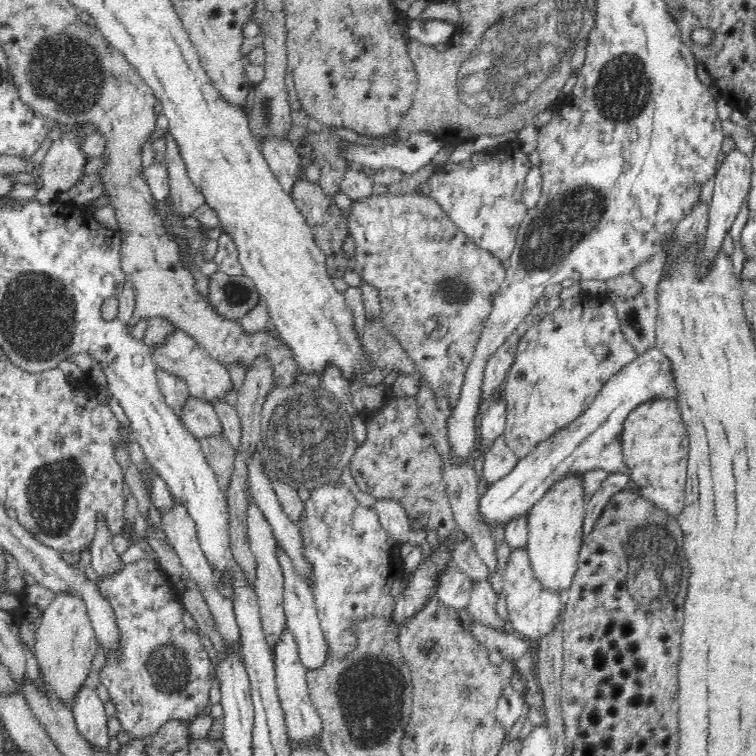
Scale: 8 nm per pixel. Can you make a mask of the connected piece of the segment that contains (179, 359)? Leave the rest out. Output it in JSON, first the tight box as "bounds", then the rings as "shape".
{"bounds":[152,330,234,404],"shape":[[[173,330],[161,345],[154,347],[152,358],[158,369],[184,380],[191,396],[197,399],[215,404],[216,401],[224,400],[228,391],[234,390],[228,366],[210,358],[204,347],[183,330]]]}

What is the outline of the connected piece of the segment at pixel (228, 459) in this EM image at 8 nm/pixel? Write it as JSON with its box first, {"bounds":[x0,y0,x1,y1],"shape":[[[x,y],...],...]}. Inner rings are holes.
{"bounds":[198,434,236,492],"shape":[[[223,434],[202,437],[198,441],[201,444],[206,460],[213,468],[221,489],[226,492],[235,461],[236,452],[234,447]]]}

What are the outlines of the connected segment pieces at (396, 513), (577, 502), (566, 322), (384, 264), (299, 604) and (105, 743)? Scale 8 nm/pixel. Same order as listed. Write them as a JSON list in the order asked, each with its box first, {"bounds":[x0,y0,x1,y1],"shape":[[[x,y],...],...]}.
[{"bounds":[373,498,433,558],"shape":[[[378,498],[373,505],[379,514],[382,527],[399,544],[409,542],[411,545],[420,546],[423,558],[428,558],[433,548],[428,544],[425,530],[412,529],[411,522],[405,508],[395,500]]]},{"bounds":[526,473,584,595],"shape":[[[580,473],[565,476],[554,483],[527,514],[529,534],[526,551],[532,572],[542,586],[554,589],[558,594],[565,595],[578,570],[578,557],[584,538],[584,516],[584,487]]]},{"bounds":[504,294,637,459],"shape":[[[579,294],[561,302],[554,312],[530,326],[521,336],[517,353],[504,386],[507,406],[505,441],[521,459],[543,440],[577,419],[611,377],[629,362],[636,360],[637,350],[626,340],[616,310],[605,294]]]},{"bounds":[347,196,505,410],"shape":[[[369,196],[351,204],[347,225],[356,245],[354,271],[362,282],[378,289],[382,305],[380,321],[399,340],[435,396],[448,398],[450,406],[447,410],[450,410],[462,392],[466,370],[492,312],[494,296],[505,280],[505,262],[466,237],[434,199],[430,200],[430,214],[434,208],[434,220],[430,216],[430,222],[418,222],[418,218],[414,222],[390,222],[390,218],[394,220],[394,212],[390,214],[392,206],[394,202],[390,204],[388,196]]]},{"bounds":[275,544,327,671],"shape":[[[280,544],[275,548],[275,551],[277,552],[278,562],[284,577],[283,609],[287,620],[286,629],[294,635],[300,662],[306,667],[306,670],[312,669],[313,671],[320,668],[327,659],[327,642],[324,638],[319,616],[317,615],[313,594],[308,583],[298,575],[292,559],[284,553],[284,549],[280,547]]]},{"bounds":[71,685,110,752],"shape":[[[84,685],[76,693],[71,711],[81,736],[86,738],[91,746],[108,752],[110,734],[103,706],[104,703],[95,691]]]}]

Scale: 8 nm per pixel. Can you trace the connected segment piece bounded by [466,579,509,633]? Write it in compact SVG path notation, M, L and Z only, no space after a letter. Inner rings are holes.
M489 580L476 581L471 586L470 600L466 609L472 618L500 633L508 631L509 625L496 613L496 599L496 593Z

